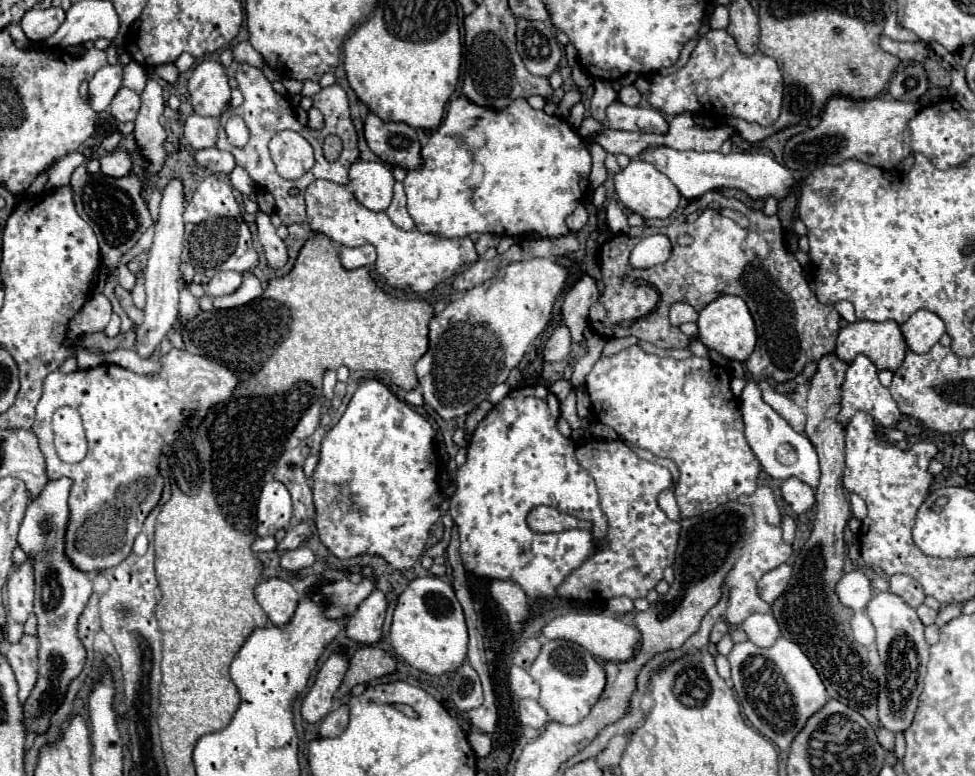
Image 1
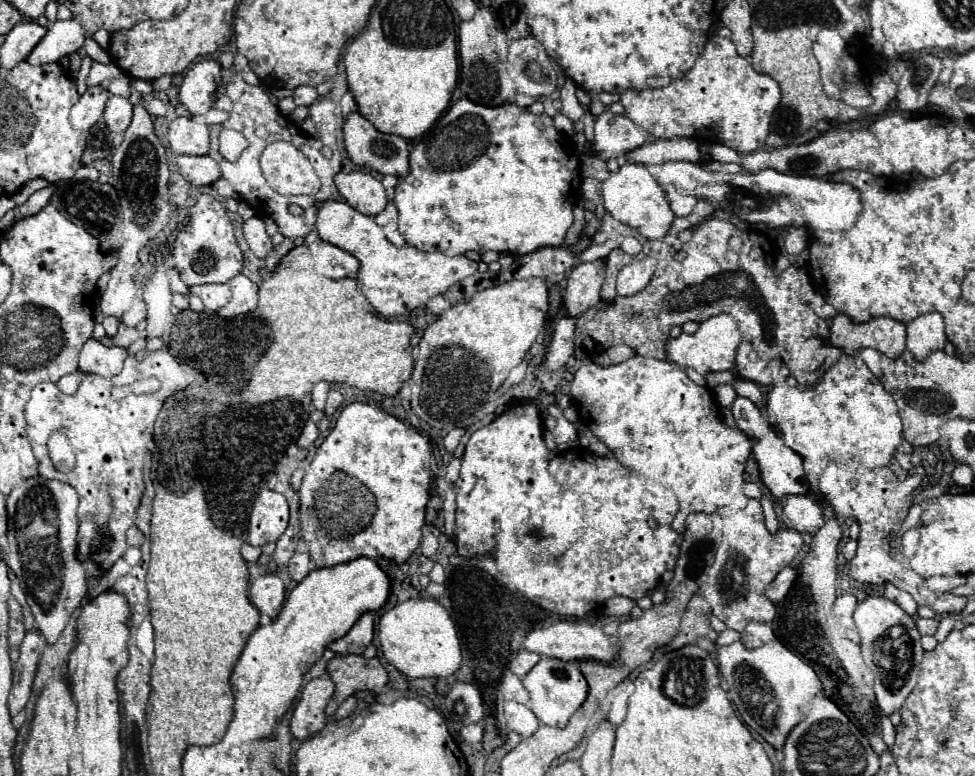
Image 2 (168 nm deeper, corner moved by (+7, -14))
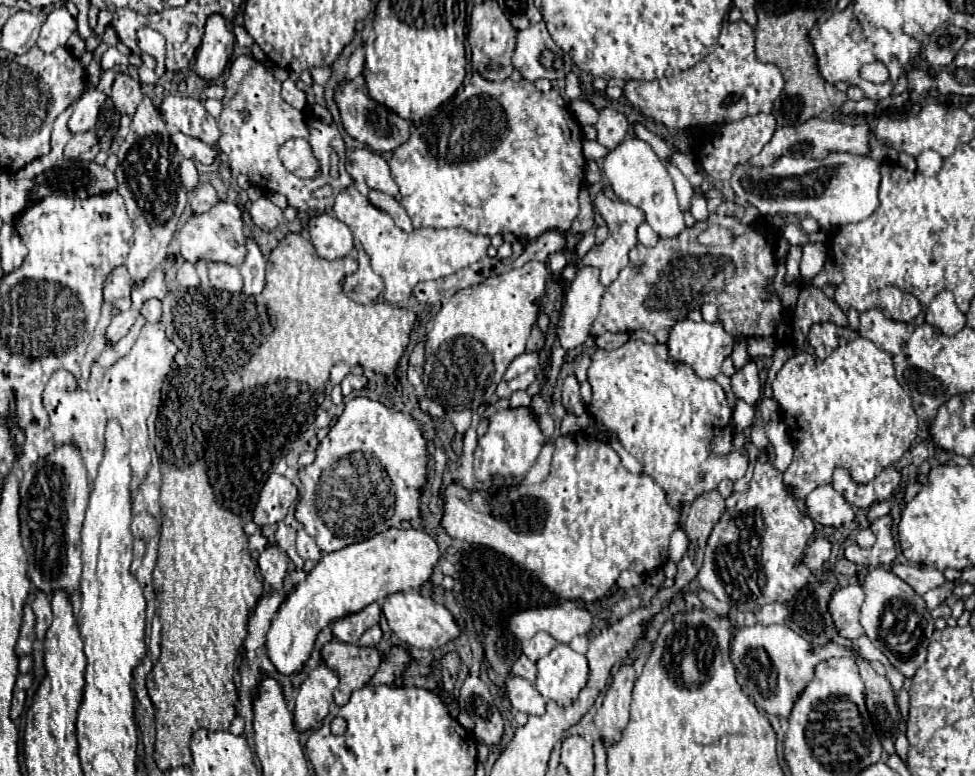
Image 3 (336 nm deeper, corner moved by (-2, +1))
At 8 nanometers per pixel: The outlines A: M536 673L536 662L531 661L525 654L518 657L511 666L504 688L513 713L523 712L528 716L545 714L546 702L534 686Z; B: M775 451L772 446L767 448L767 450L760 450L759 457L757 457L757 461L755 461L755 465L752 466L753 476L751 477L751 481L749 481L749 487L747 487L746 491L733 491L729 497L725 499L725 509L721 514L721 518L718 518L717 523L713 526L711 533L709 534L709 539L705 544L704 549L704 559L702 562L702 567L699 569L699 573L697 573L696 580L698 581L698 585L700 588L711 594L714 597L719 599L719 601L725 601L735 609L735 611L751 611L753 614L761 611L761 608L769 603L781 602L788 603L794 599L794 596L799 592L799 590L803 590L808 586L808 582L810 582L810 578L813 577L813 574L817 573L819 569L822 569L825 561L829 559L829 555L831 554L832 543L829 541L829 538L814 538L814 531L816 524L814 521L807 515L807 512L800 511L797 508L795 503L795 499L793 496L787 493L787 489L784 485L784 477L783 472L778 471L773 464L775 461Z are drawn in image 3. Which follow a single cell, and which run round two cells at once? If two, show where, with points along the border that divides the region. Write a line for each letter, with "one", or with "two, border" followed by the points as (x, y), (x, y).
A: two, border (510, 676), (522, 676), (533, 684)
B: two, border (813, 536), (805, 547), (801, 560), (812, 574)

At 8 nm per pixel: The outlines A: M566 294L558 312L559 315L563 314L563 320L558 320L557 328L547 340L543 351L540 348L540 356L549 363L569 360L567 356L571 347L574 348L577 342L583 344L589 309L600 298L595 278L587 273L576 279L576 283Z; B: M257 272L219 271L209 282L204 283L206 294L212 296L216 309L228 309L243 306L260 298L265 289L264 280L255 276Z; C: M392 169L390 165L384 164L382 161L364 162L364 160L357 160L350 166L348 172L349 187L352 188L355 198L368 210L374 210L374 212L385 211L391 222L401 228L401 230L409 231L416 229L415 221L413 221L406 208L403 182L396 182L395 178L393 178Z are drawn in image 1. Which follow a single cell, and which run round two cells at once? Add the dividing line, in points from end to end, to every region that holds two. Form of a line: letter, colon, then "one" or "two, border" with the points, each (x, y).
A: two, border (558, 323), (563, 324), (569, 331), (573, 345)
B: two, border (242, 273), (241, 282), (236, 289), (225, 295), (213, 298)
C: two, border (397, 182), (393, 185), (392, 197), (386, 210)

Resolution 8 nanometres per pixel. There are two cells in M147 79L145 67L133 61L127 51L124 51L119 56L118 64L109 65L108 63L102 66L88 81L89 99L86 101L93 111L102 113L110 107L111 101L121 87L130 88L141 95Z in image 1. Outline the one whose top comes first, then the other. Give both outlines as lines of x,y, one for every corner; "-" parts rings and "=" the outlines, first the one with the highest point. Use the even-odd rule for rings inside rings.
124,51
119,56
118,64
109,65
108,63
106,66
102,66
88,81
89,99
86,101
93,111
99,114
110,107
115,94
122,87
123,66
131,60
131,56
=
131,60
127,65
123,66
122,87
134,90
136,94
141,95
146,86
148,75
144,66
140,66
138,62

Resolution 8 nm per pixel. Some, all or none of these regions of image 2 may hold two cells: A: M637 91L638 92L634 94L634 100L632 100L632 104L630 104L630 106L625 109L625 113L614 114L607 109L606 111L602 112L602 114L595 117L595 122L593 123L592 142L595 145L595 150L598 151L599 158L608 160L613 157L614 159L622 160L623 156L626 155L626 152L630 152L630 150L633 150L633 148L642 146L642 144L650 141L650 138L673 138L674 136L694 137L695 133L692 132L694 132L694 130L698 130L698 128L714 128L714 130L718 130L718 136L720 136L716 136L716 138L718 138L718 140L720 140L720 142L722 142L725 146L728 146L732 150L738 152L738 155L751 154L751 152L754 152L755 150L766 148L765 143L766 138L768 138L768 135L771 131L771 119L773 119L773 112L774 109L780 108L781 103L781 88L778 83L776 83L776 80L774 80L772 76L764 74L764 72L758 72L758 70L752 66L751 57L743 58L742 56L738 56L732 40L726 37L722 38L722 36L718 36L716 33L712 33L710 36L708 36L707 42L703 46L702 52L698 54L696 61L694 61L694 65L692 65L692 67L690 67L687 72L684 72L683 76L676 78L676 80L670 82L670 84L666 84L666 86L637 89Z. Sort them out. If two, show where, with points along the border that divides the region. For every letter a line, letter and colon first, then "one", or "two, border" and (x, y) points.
A: two, border (625, 114), (639, 125), (652, 137)

